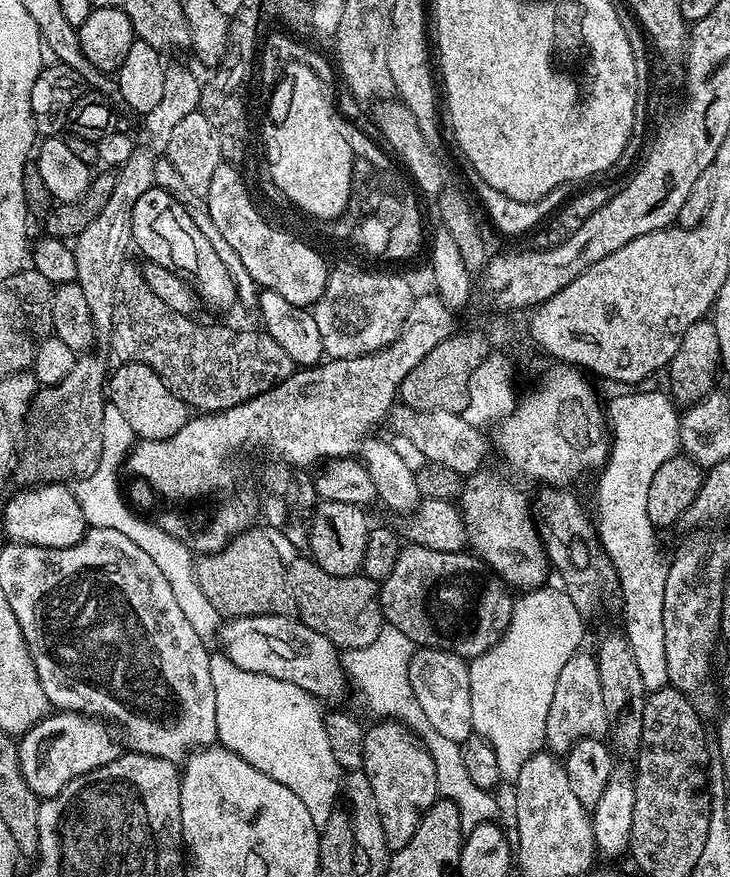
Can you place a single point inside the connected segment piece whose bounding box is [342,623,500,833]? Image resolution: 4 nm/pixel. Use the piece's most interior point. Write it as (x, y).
(380, 672)

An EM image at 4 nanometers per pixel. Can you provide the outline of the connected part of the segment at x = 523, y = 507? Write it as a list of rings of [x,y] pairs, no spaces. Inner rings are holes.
[[[472,474],[458,496],[458,507],[468,531],[471,551],[495,572],[509,589],[531,590],[541,587],[550,576],[548,554],[544,550],[530,500],[516,488],[507,488],[496,476]]]

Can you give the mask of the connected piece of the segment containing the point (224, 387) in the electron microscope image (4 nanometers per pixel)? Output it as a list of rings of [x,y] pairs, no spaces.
[[[125,262],[121,272],[118,274],[118,282],[114,282],[114,314],[112,315],[110,339],[112,339],[112,352],[117,356],[117,361],[150,366],[168,383],[173,394],[182,398],[182,402],[188,405],[189,409],[199,410],[204,414],[209,412],[224,412],[228,408],[238,406],[258,394],[269,392],[275,384],[281,384],[283,380],[285,380],[287,376],[291,376],[294,371],[290,354],[286,354],[286,350],[282,350],[282,346],[278,346],[278,342],[274,342],[274,338],[270,338],[267,332],[263,330],[257,330],[257,332],[235,332],[232,328],[203,328],[203,326],[196,321],[196,318],[183,316],[174,310],[170,310],[170,306],[166,306],[166,302],[160,301],[158,297],[155,296],[154,290],[150,290],[150,286],[146,284],[146,278],[139,263],[136,265],[132,264],[132,262]]]

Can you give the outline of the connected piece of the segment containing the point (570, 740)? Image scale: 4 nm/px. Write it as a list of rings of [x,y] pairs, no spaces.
[[[587,650],[575,652],[570,662],[566,662],[566,666],[562,666],[561,672],[558,673],[558,682],[554,682],[554,699],[550,701],[550,714],[546,714],[544,742],[547,751],[553,754],[566,754],[580,740],[585,740],[588,736],[595,740],[604,740],[609,732],[606,706],[602,706],[602,682],[598,678],[595,655]]]

